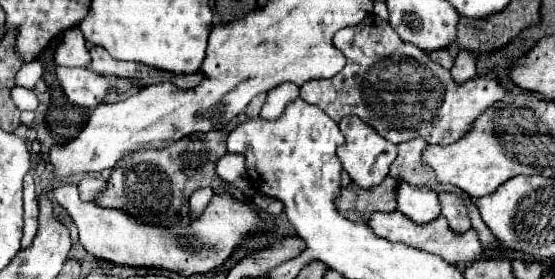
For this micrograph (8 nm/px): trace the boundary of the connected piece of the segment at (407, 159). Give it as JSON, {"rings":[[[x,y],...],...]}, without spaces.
{"rings":[[[412,139],[408,143],[402,143],[398,147],[398,157],[390,167],[390,175],[402,181],[408,181],[412,185],[428,185],[436,193],[442,193],[442,191],[462,193],[452,185],[444,185],[436,181],[436,175],[432,173],[432,169],[428,169],[428,165],[424,165],[422,161],[422,151],[426,149],[426,145],[428,143],[424,139]]]}

